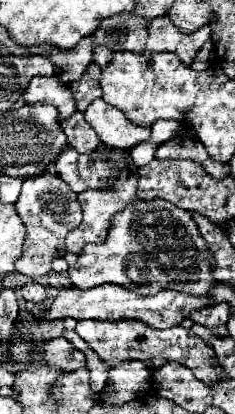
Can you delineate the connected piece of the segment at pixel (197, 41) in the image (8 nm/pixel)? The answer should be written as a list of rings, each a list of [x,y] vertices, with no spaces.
[[[158,17],[148,25],[148,41],[144,47],[144,55],[168,51],[190,67],[196,53],[208,39],[210,39],[210,25],[202,27],[202,31],[186,35],[180,33],[168,17]]]

